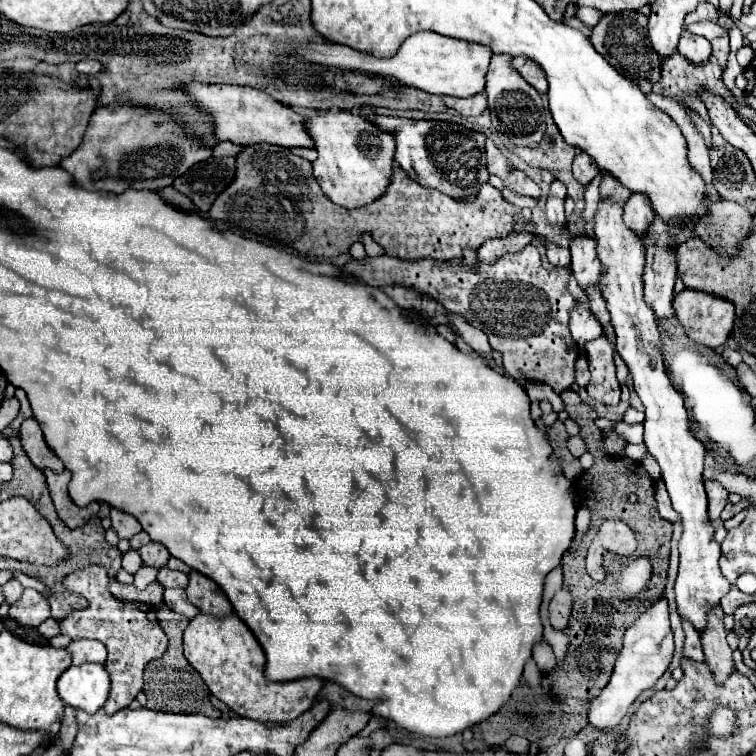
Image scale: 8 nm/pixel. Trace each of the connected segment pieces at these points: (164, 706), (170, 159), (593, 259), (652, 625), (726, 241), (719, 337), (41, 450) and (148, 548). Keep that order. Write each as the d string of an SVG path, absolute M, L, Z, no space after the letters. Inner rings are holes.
M160 604L156 610L158 622L162 630L166 632L170 644L162 658L152 660L148 668L144 670L144 694L148 698L146 706L150 710L160 712L180 712L180 714L206 714L208 718L220 718L220 712L210 704L210 692L200 674L188 664L188 660L182 654L182 632L188 626L188 618L180 616L178 612L172 612L166 604Z
M114 102L94 110L84 140L68 158L60 162L60 166L72 174L74 184L78 186L120 194L128 188L156 192L170 186L174 178L182 176L188 168L206 158L210 158L210 148L188 138L184 130L178 128L166 114ZM94 172L104 172L104 176L96 180Z
M576 236L570 242L572 252L572 276L576 278L580 288L596 288L600 290L604 278L604 264L598 260L596 242L586 236Z
M660 598L626 630L622 650L616 656L612 678L604 686L604 690L590 702L590 712L588 712L590 726L602 728L602 730L618 728L622 718L628 714L628 708L634 704L634 700L644 690L652 688L656 680L666 672L668 664L672 662L672 654L674 654L674 640L670 630L668 604L666 604L666 598Z
M714 202L708 208L708 214L702 216L694 232L706 244L716 248L720 254L730 256L738 242L748 236L752 224L752 214L736 202Z
M682 290L680 294L674 296L674 312L676 318L680 320L680 324L684 326L686 334L698 342L704 344L708 348L718 348L726 342L726 338L732 332L734 326L734 304L730 300L724 300L722 296L712 296L708 292L700 292L700 290Z
M24 420L18 436L22 440L22 446L24 446L28 458L34 462L36 468L40 468L40 470L52 468L54 472L62 472L64 470L62 460L48 448L48 444L44 440L44 434L42 434L42 430L40 430L36 420Z
M156 542L144 544L138 552L140 552L142 560L144 560L148 566L158 566L158 568L166 566L166 562L168 562L168 558L170 558L170 554L168 554L168 550L164 548L164 544L156 544Z

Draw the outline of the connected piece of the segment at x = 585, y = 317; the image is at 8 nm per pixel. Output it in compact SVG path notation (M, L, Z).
M578 304L578 308L574 308L570 312L570 332L576 340L578 346L584 346L590 340L596 340L602 336L602 326L600 322L588 312L586 306Z

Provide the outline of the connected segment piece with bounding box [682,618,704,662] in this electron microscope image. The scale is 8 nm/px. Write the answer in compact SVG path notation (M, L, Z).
M682 620L682 626L684 626L684 632L686 632L686 642L684 642L684 654L692 660L704 660L704 652L702 652L702 646L700 646L700 634L698 630L692 626L690 620Z

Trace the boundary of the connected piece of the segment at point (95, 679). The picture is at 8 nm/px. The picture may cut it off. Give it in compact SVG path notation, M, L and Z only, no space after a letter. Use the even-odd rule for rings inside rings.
M86 662L70 666L58 678L58 694L64 704L94 714L104 706L110 692L110 676L102 664Z

